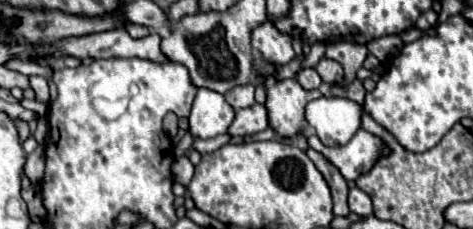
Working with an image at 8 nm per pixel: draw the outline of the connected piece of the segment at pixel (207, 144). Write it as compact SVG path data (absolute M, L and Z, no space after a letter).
M221 134L215 138L207 138L207 140L195 140L193 148L199 150L199 154L209 154L209 152L215 152L217 148L225 146L227 142L229 142L229 134Z

